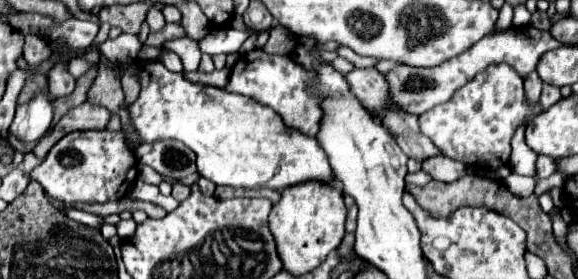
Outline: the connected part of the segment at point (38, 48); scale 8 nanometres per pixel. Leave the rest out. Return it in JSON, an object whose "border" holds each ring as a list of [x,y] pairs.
{"border":[[[26,36],[22,56],[30,66],[42,64],[44,60],[50,58],[50,54],[52,54],[52,50],[48,48],[48,44],[44,44],[44,40],[40,40],[40,36]]]}

